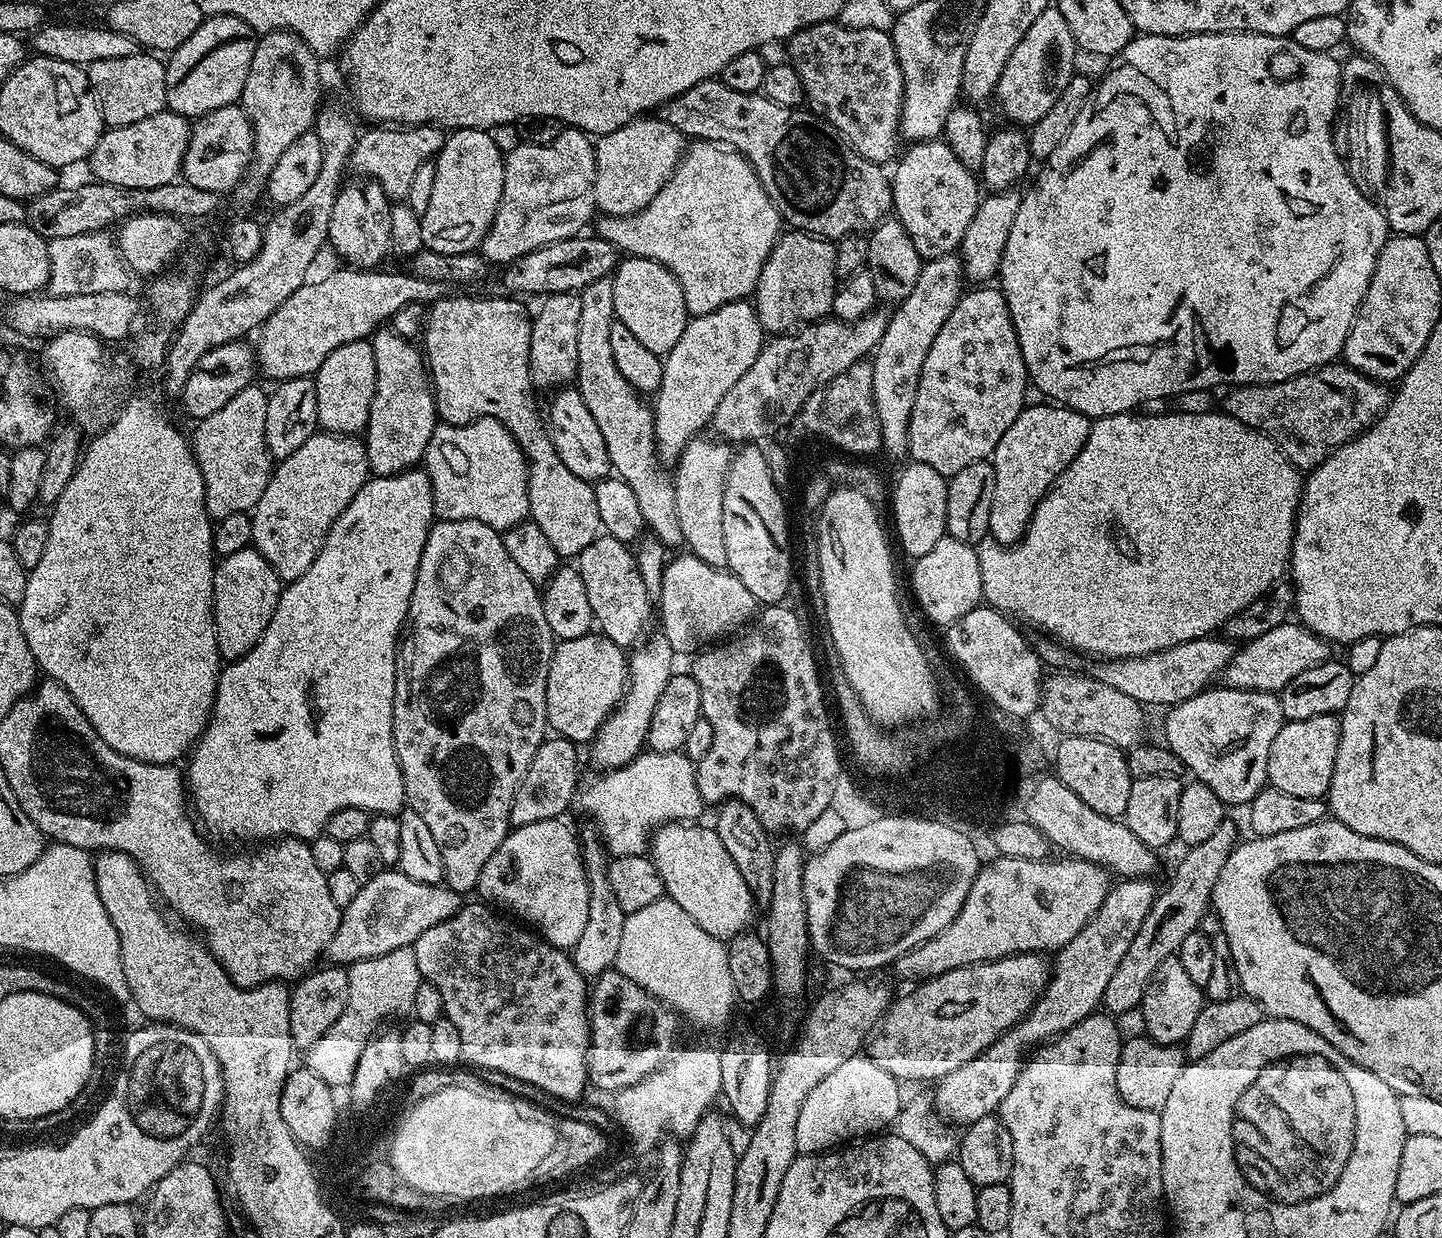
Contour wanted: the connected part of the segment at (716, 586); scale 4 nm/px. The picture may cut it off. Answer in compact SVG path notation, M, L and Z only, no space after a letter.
M684 552L682 556L672 559L665 565L663 572L663 586L658 598L658 618L662 620L662 635L665 636L673 653L691 654L700 649L723 639L724 637L737 633L743 629L757 613L758 602L743 586L741 580L725 569L707 566L692 553Z

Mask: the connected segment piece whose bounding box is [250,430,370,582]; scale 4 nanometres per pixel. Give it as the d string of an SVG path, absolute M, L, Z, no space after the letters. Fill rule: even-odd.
M317 431L294 454L272 469L266 490L258 498L252 517L251 547L270 562L281 581L302 578L318 558L332 524L350 506L354 494L370 479L363 439Z

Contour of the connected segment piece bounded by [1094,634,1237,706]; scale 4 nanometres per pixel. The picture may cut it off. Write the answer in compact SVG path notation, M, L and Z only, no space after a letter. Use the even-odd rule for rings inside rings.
M1213 634L1158 650L1154 654L1104 660L1101 668L1095 669L1094 675L1096 679L1106 682L1106 686L1114 686L1114 690L1126 694L1126 698L1134 698L1134 702L1141 706L1171 706L1182 703L1186 698L1194 698L1209 687L1215 681L1212 680L1215 676L1217 679L1224 673L1236 650L1237 645L1233 641Z

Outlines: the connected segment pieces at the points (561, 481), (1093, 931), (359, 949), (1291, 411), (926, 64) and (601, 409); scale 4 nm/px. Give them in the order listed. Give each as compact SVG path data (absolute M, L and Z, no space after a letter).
M449 294L443 296L441 300L437 300L431 305L426 312L426 327L422 333L422 352L426 357L426 367L430 373L430 383L436 398L436 415L445 424L469 424L478 419L479 416L489 416L498 422L502 422L502 426L506 426L506 430L510 430L510 434L518 442L518 446L524 451L524 458L528 461L528 511L530 519L534 521L542 534L546 534L546 538L550 538L550 546L554 546L554 550L562 558L579 557L582 550L586 550L586 546L590 546L590 542L594 542L596 537L601 535L602 527L598 514L598 503L595 501L595 490L589 481L578 478L578 474L567 468L562 462L562 458L558 458L558 450L554 450L554 442L548 436L545 417L536 409L536 396L534 385L532 382L532 367L530 367L530 334L532 333L532 316L522 305L519 299L508 298L512 300L503 300L500 296L455 296Z
M1124 878L1116 882L1120 884L1113 883L1108 889L1108 897L1102 902L1098 911L1088 919L1086 926L1082 926L1082 930L1078 930L1078 934L1074 934L1074 938L1070 938L1070 942L1066 942L1066 946L1055 953L1048 984L1044 987L1044 992L1036 997L1032 1009L1014 1026L1010 1026L1010 1030L1003 1032L989 1048L982 1050L982 1054L970 1058L966 1066L958 1070L950 1070L950 1074L941 1078L935 1085L934 1107L942 1121L952 1126L957 1126L956 1124L967 1126L978 1122L978 1118L986 1118L999 1113L1002 1098L1006 1098L1006 1094L1010 1092L1010 1086L1014 1086L1029 1053L1039 1048L1041 1044L1055 1040L1061 1032L1070 1030L1075 1024L1093 1015L1101 1007L1106 994L1106 986L1114 970L1118 970L1118 962L1122 962L1122 957L1126 955L1130 942L1134 942L1134 934L1142 930L1142 922L1146 922L1146 914L1150 914L1150 906L1156 901L1158 888L1155 888L1152 882L1148 878Z
M399 870L379 872L374 878L361 883L354 902L350 902L350 906L342 910L338 931L328 943L327 959L332 959L329 961L336 966L351 966L366 958L378 958L382 954L390 954L390 950L411 948L418 938L422 938L422 934L426 934L426 930L430 930L430 926L438 926L438 922L446 922L446 918L453 916L461 907L461 893L455 892L443 883L414 882Z
M1333 362L1277 384L1242 384L1233 387L1229 391L1232 393L1224 400L1222 411L1224 415L1233 416L1238 422L1269 436L1287 454L1288 461L1297 470L1311 470L1317 468L1334 450L1355 440L1375 424L1390 399L1389 389L1384 388L1387 387L1381 381L1363 376L1343 362Z
M910 6L910 10L895 17L890 33L894 50L898 54L898 66L902 66L904 97L900 111L900 135L905 141L919 142L935 140L943 133L946 118L961 99L962 80L961 56L920 56L920 8Z
M603 276L580 289L578 295L582 314L578 317L578 370L574 386L582 394L582 402L586 402L594 422L598 422L598 430L602 430L612 472L634 490L647 529L652 530L651 535L665 549L679 549L684 539L678 522L678 502L674 502L676 485L669 469L656 456L652 408L634 385L622 378L622 370L614 366L614 350L610 350L610 326L617 323L614 286L609 277Z

